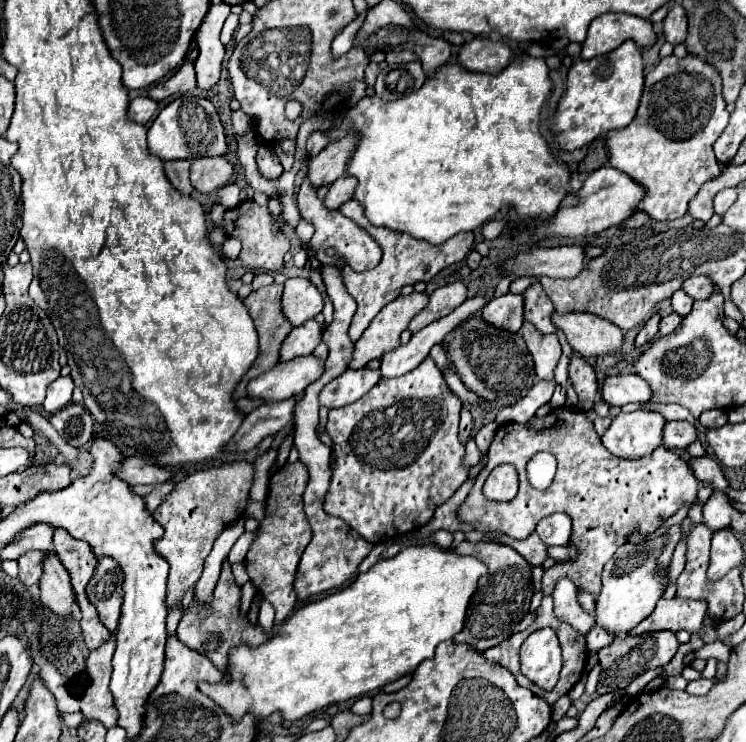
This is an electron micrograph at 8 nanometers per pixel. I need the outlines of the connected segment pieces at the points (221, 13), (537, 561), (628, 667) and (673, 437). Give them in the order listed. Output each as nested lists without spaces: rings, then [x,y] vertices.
[[[228,4],[210,6],[196,34],[200,54],[194,62],[194,68],[196,68],[196,82],[204,90],[212,88],[220,78],[220,68],[222,68],[222,58],[224,58],[224,44],[220,42],[220,30],[228,14],[230,14]]]
[[[536,532],[530,534],[526,540],[514,540],[514,538],[510,538],[510,536],[502,536],[500,542],[512,546],[512,548],[514,548],[518,554],[522,554],[522,556],[528,560],[528,564],[532,564],[532,566],[540,566],[540,564],[548,558],[548,554],[546,554],[548,544],[544,544]]]
[[[660,630],[660,632],[650,632],[648,636],[614,636],[610,646],[604,646],[598,650],[598,664],[602,668],[600,672],[600,680],[598,680],[598,688],[596,694],[608,694],[608,692],[616,692],[626,688],[636,676],[644,674],[646,670],[664,666],[666,662],[672,660],[672,656],[678,650],[678,640],[674,632],[668,630]]]
[[[666,422],[664,426],[664,446],[684,450],[698,440],[698,430],[690,422]]]

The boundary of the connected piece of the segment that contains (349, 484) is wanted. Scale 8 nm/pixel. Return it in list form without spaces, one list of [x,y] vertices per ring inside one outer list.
[[[426,356],[412,372],[398,378],[382,378],[376,388],[360,400],[330,410],[326,432],[334,442],[336,466],[332,470],[324,510],[330,516],[342,518],[372,544],[400,538],[430,522],[434,510],[464,484],[470,472],[464,464],[466,450],[458,436],[460,408],[462,402],[450,392],[434,360]]]

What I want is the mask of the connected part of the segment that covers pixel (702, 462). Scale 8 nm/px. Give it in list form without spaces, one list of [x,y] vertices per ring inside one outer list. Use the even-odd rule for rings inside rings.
[[[702,456],[702,458],[690,458],[688,460],[694,476],[700,480],[700,482],[708,482],[714,486],[714,492],[728,492],[730,488],[730,482],[726,480],[724,472],[722,472],[722,466],[718,460],[710,458],[710,456]]]

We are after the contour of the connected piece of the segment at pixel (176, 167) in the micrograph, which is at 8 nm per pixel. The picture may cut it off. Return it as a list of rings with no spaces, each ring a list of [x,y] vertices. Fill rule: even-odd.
[[[166,160],[164,162],[164,172],[172,186],[180,190],[182,194],[190,195],[193,187],[190,182],[190,160]]]

